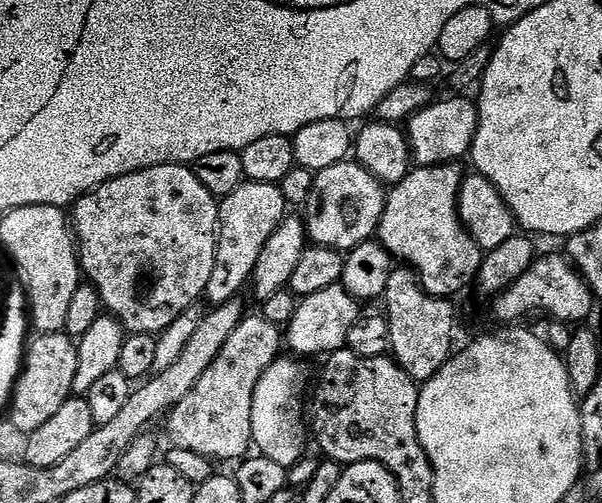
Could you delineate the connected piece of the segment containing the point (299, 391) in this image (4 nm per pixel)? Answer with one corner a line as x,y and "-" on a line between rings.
278,356
271,367
265,369
255,389
252,407
253,445
260,456
275,459
275,463
284,469
292,470
305,453
307,393
305,397
305,369
301,366
304,364
292,356
285,356

